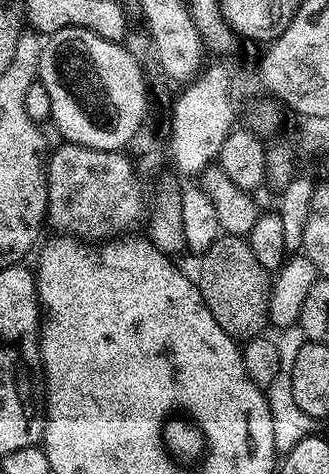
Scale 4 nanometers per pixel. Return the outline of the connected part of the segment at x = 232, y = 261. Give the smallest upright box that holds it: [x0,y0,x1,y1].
[195,234,271,342]

